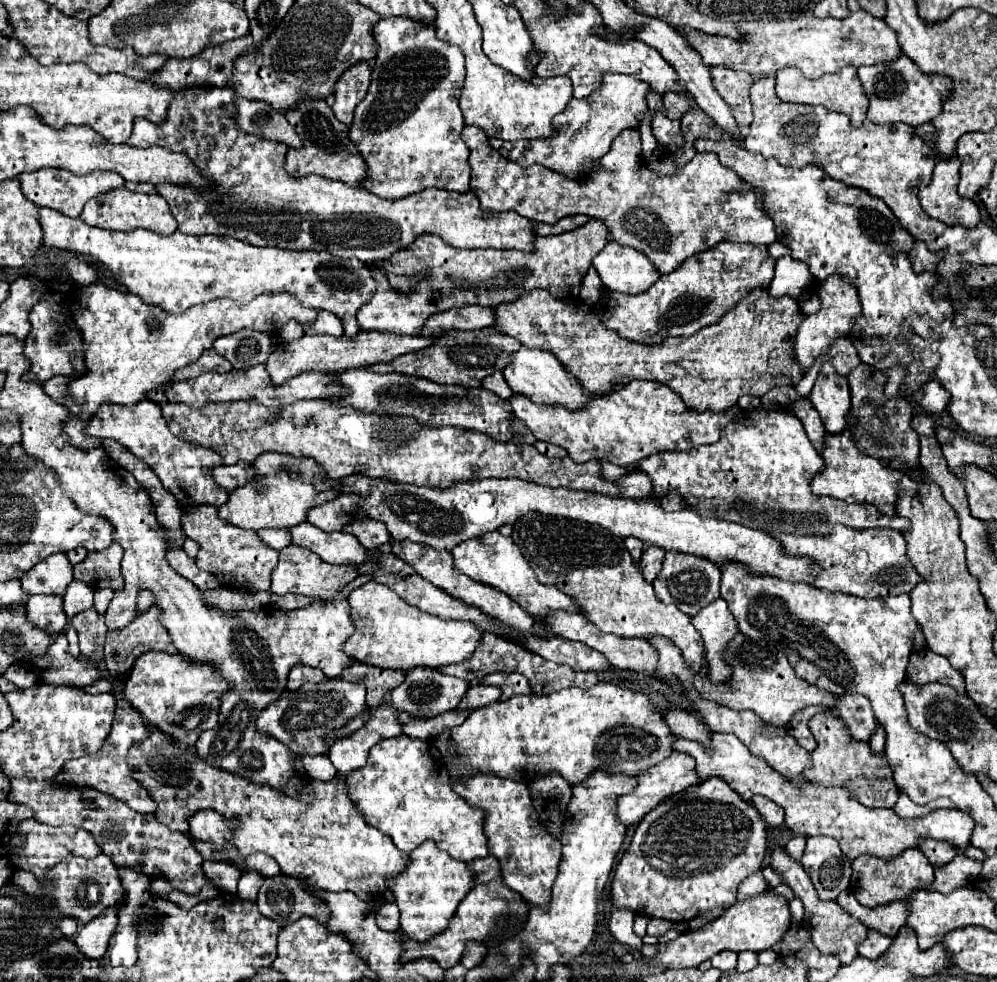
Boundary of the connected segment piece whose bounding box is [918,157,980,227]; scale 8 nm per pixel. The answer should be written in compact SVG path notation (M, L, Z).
M958 157L936 163L932 181L930 185L920 185L918 199L926 215L932 219L938 219L946 225L976 227L980 221L980 211L976 203L970 199L960 199L960 195L956 195L958 169Z

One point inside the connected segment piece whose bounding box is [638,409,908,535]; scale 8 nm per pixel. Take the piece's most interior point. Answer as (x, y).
(758, 475)

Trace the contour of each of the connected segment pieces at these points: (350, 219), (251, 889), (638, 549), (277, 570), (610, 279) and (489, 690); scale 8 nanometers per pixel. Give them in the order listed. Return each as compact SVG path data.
M192 87L184 89L184 95L172 103L168 109L168 119L160 125L150 123L148 119L136 119L134 131L128 139L128 145L134 147L152 147L160 145L170 151L178 151L188 155L200 173L214 181L212 191L194 191L192 187L178 187L170 183L158 185L158 193L168 201L172 215L178 221L178 229L188 235L220 235L244 239L258 247L280 247L294 251L328 251L336 257L356 257L362 263L384 261L390 259L396 251L406 249L420 235L432 233L450 243L452 247L496 247L496 249L522 249L532 251L532 227L530 219L514 211L484 211L480 207L478 197L468 193L450 193L444 189L424 189L416 195L404 197L400 201L380 199L364 187L348 187L346 183L324 179L318 175L308 177L290 177L284 169L288 147L282 143L272 143L244 131L236 131L236 123L232 119L232 95L230 87Z
M244 871L240 877L240 883L238 883L238 897L246 899L246 901L254 901L262 881L264 881L264 877L260 877L260 873Z
M628 537L628 539L624 539L624 545L626 545L626 549L630 551L632 559L638 561L640 555L642 555L642 551L644 551L644 543L640 543L640 541L634 539L634 537Z
M284 547L280 551L278 565L272 571L272 585L270 591L274 595L286 595L286 593L296 593L296 595L308 595L308 597L330 597L332 593L340 591L346 587L352 579L356 579L356 571L348 565L328 565L324 563L316 553L302 549L302 547Z
M614 241L592 259L592 265L598 271L602 285L620 293L644 293L660 277L646 255Z
M474 685L466 691L456 711L474 711L498 701L498 689L492 685Z

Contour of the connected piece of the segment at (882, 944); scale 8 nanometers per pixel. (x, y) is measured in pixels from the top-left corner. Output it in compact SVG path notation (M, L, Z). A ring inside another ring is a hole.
M870 931L868 933L868 939L864 943L860 943L860 955L866 957L866 959L880 959L888 947L892 945L892 937L886 937L886 935L880 935L876 931Z

